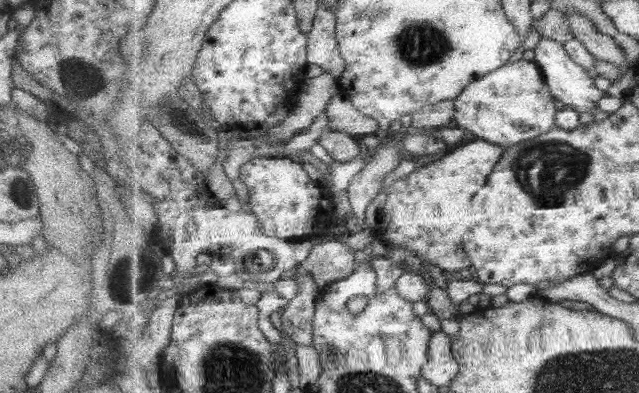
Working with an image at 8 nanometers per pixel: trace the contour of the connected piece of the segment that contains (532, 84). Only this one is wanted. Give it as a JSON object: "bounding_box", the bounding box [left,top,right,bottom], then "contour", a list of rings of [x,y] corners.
{"bounding_box":[455,59,559,148],"contour":[[[520,59],[470,83],[455,100],[455,126],[504,148],[546,135],[557,126],[559,113],[545,75],[538,63]]]}

